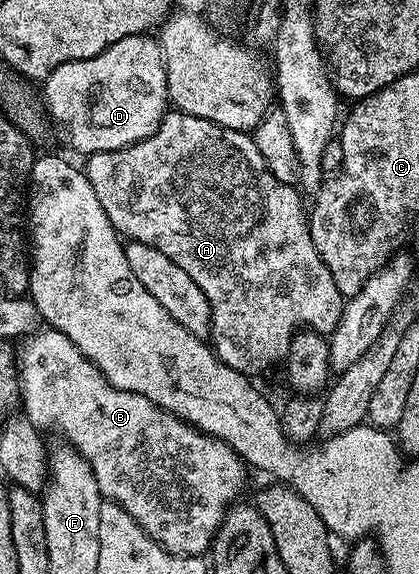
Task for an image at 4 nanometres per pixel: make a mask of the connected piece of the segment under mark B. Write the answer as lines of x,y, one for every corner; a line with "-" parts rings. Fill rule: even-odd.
40,328
35,334
24,337
21,344
23,347
20,345
17,350
17,377
21,391
21,410
27,421
32,426
42,428
44,431
56,430
57,433
64,434
67,437
64,438
66,445
75,447
75,451
87,461
89,468
93,468
97,488
102,492
104,499
116,502
118,506
125,508
125,512
129,512
129,516
133,516
133,520
137,520
137,524
141,524
143,531
159,545
164,546
170,554
180,554
186,558
206,555
210,551
211,543
215,540
215,534
221,528
223,517
240,501
239,493
242,492
243,485
247,482
249,467
240,454
233,448
229,448
229,444
225,444
220,438
214,438
212,434
203,434
187,422
175,417
174,414
161,409
153,400
145,400
145,396
141,396
137,392
110,386
103,373
95,367
95,363
88,360
60,330

